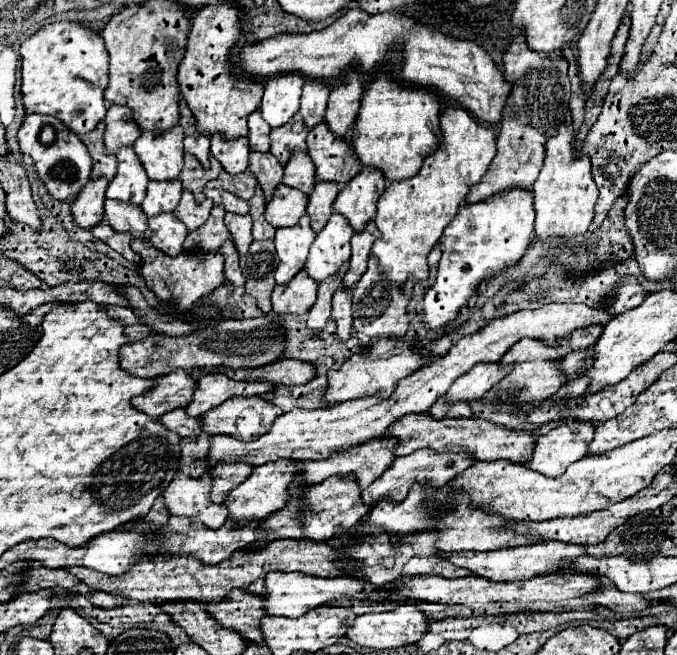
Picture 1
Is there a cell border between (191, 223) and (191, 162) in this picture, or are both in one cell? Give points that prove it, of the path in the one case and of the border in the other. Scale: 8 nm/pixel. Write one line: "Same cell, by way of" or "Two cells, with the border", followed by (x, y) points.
Two cells, with the border (183, 190), (189, 190), (194, 195), (195, 201), (197, 201), (198, 204), (201, 204), (206, 198)

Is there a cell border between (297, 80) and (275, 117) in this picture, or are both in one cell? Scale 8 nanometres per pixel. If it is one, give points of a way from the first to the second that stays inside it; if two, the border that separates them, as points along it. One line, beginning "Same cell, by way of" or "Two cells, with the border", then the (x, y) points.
Same cell, by way of (276, 114)

